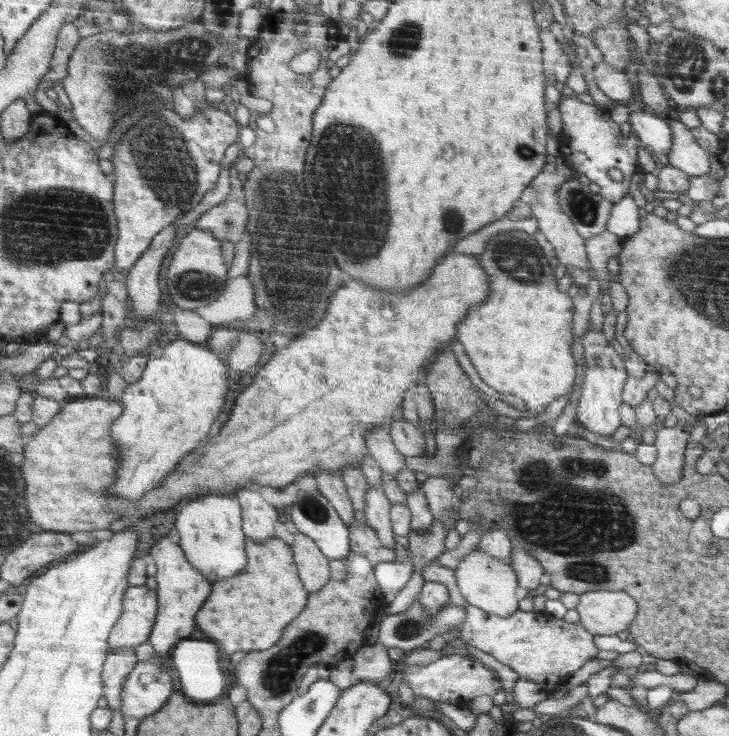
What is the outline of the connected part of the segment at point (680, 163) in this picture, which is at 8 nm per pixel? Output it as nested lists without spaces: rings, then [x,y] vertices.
[[[672,117],[668,125],[672,129],[669,164],[686,172],[689,177],[698,177],[709,173],[711,170],[709,154],[697,144],[691,130],[676,117]]]

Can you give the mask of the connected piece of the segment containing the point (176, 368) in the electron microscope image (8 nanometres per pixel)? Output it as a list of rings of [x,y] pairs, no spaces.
[[[186,339],[163,343],[158,355],[147,362],[142,376],[132,384],[128,383],[120,394],[124,412],[114,420],[111,428],[112,439],[120,449],[120,460],[124,460],[124,474],[120,476],[120,482],[116,482],[116,492],[120,497],[138,501],[146,491],[162,483],[162,478],[174,470],[180,458],[184,458],[200,444],[202,438],[208,436],[214,418],[224,406],[228,388],[228,368],[214,352],[208,350],[208,346]]]

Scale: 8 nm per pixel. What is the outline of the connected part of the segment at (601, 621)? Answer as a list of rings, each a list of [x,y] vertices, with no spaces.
[[[624,591],[585,592],[579,595],[575,609],[579,623],[594,638],[627,630],[639,614],[636,601]]]

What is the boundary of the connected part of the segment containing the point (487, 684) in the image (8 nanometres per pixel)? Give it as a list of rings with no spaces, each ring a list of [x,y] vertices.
[[[458,654],[440,658],[426,666],[403,666],[401,672],[402,678],[406,680],[405,684],[414,695],[457,706],[464,706],[474,698],[484,695],[494,697],[502,688],[500,679],[487,666],[475,658]]]

